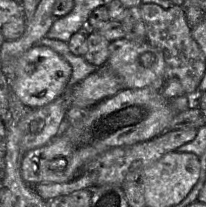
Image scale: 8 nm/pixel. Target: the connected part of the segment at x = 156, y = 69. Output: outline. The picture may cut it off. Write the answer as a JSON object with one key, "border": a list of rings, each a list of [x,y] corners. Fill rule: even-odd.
{"border":[[[127,38],[117,39],[109,45],[109,57],[107,65],[121,79],[124,88],[128,89],[150,89],[161,91],[164,84],[164,58],[161,51],[150,45],[147,40],[132,41]],[[149,52],[154,55],[154,63],[145,68],[139,62],[141,54]]]}

